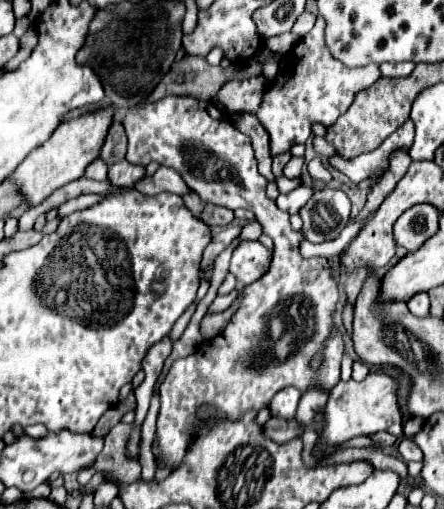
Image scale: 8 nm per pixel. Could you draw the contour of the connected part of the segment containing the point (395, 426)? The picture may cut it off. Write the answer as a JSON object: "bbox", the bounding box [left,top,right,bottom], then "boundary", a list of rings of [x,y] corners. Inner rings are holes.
{"bbox":[322,373,404,445],"boundary":[[[368,373],[368,377],[362,383],[348,381],[338,383],[330,395],[328,403],[324,407],[326,413],[326,427],[322,431],[322,443],[324,445],[340,445],[356,435],[372,435],[378,431],[388,431],[396,437],[404,436],[402,429],[402,409],[398,405],[398,385],[396,379],[388,373]]]}

